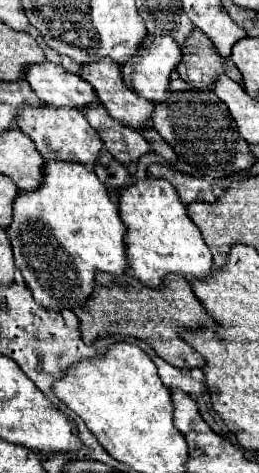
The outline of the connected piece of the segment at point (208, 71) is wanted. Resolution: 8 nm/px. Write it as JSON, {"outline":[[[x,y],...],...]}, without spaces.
{"outline":[[[193,29],[181,51],[183,59],[179,63],[177,73],[185,81],[189,79],[193,87],[213,87],[215,79],[219,79],[219,75],[223,73],[243,85],[235,63],[231,63],[231,59],[223,59],[203,31]]]}

